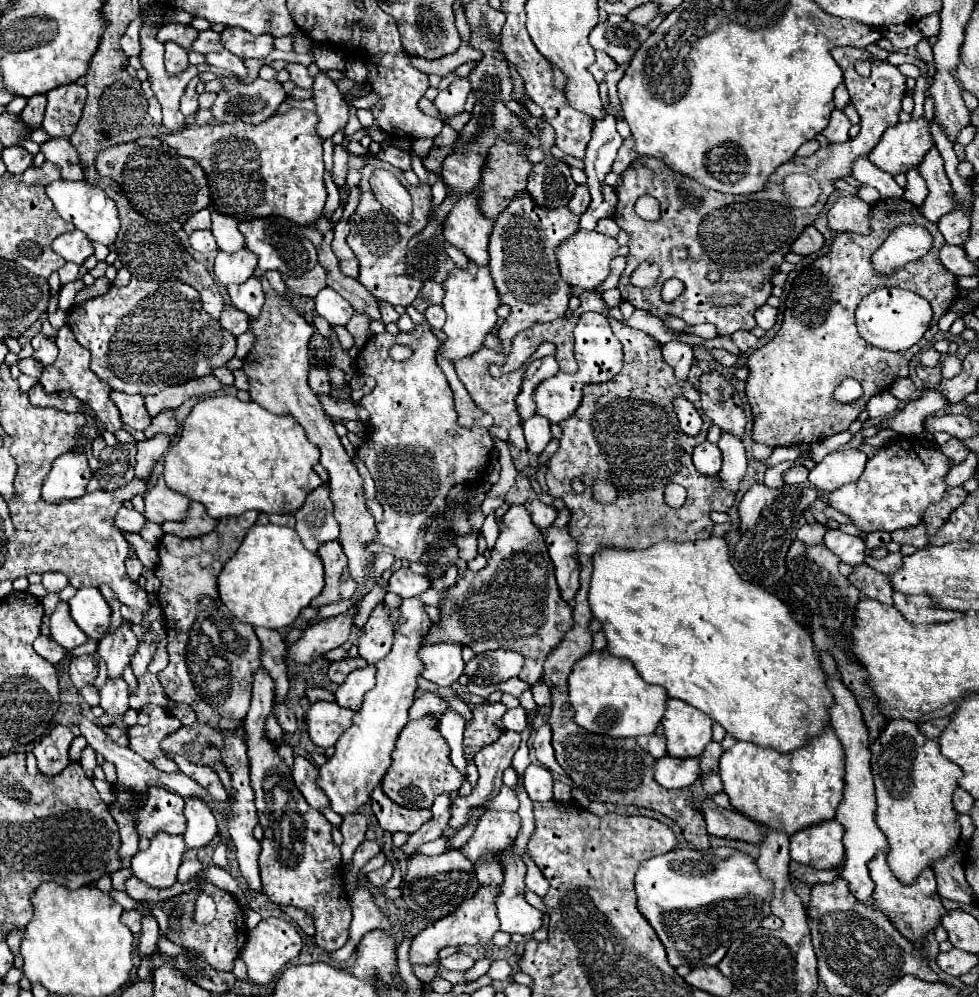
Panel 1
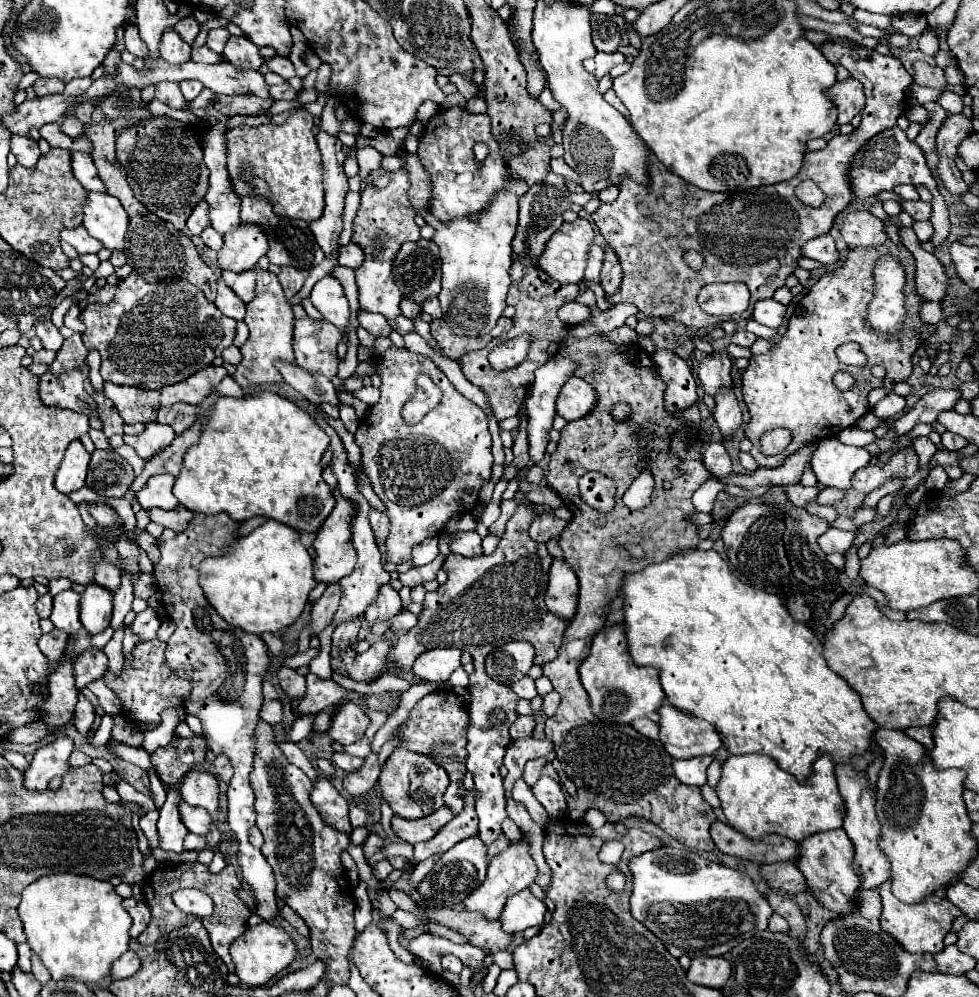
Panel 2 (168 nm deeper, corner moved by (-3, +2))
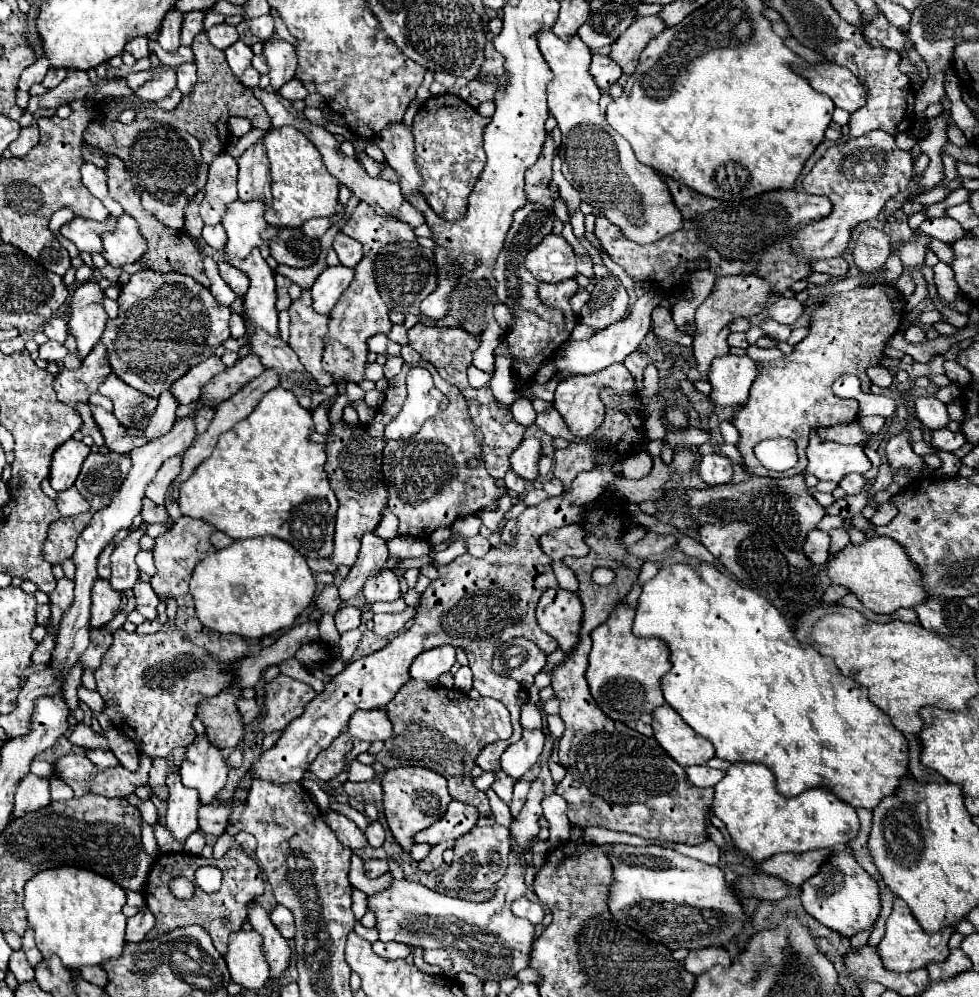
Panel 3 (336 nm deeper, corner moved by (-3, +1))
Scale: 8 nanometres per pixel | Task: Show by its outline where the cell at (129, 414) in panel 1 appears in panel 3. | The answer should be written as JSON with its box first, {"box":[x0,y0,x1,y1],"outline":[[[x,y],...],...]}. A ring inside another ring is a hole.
{"box":[99,373,157,429],"outline":[[[113,373],[99,387],[101,395],[107,395],[113,401],[113,413],[127,429],[145,429],[149,417],[155,413],[157,399],[151,399],[137,389],[125,385]]]}

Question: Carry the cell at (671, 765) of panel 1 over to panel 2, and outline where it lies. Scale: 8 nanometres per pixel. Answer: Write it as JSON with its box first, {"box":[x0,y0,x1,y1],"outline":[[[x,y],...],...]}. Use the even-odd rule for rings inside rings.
{"box":[675,756,711,786],"outline":[[[701,756],[701,758],[691,758],[691,760],[675,760],[675,776],[683,784],[693,784],[693,786],[703,786],[707,782],[707,766],[711,764],[711,756]]]}

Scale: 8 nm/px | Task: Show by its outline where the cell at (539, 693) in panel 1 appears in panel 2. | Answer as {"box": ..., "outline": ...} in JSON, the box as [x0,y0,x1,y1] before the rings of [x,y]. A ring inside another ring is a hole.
{"box":[543,690,561,716],"outline":[[[551,690],[547,696],[543,696],[543,712],[547,716],[555,716],[555,712],[559,708],[559,700],[561,700],[559,694],[555,690]]]}

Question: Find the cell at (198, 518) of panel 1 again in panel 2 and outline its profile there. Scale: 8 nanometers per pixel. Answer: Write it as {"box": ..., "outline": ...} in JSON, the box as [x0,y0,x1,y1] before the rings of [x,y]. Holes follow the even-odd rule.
{"box":[149,504,193,532],"outline":[[[179,504],[173,510],[169,510],[169,512],[159,510],[159,508],[151,508],[149,514],[151,514],[149,516],[151,522],[161,524],[161,526],[173,530],[173,532],[183,532],[183,528],[187,528],[187,524],[189,524],[189,520],[193,516],[193,512],[189,512],[187,508],[183,508]]]}

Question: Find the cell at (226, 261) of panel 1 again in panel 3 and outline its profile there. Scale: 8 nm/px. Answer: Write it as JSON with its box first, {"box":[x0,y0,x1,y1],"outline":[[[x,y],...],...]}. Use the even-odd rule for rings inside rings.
{"box":[221,201,269,259],"outline":[[[241,201],[229,205],[221,225],[227,231],[227,245],[223,253],[229,259],[245,259],[251,249],[259,249],[263,245],[261,233],[269,227],[263,219],[265,205],[261,201]]]}

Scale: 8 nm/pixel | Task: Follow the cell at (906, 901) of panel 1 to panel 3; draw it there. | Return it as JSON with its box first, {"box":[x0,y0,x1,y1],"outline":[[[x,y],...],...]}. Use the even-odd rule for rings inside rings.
{"box":[879,897,953,971],"outline":[[[893,897],[893,911],[887,917],[885,923],[885,935],[879,943],[879,955],[883,959],[883,965],[889,971],[913,971],[919,967],[925,967],[929,961],[945,961],[949,955],[949,947],[947,941],[953,935],[953,927],[935,931],[935,933],[927,933],[919,921],[915,921],[915,915],[909,911],[907,903],[901,901],[899,897]]]}

